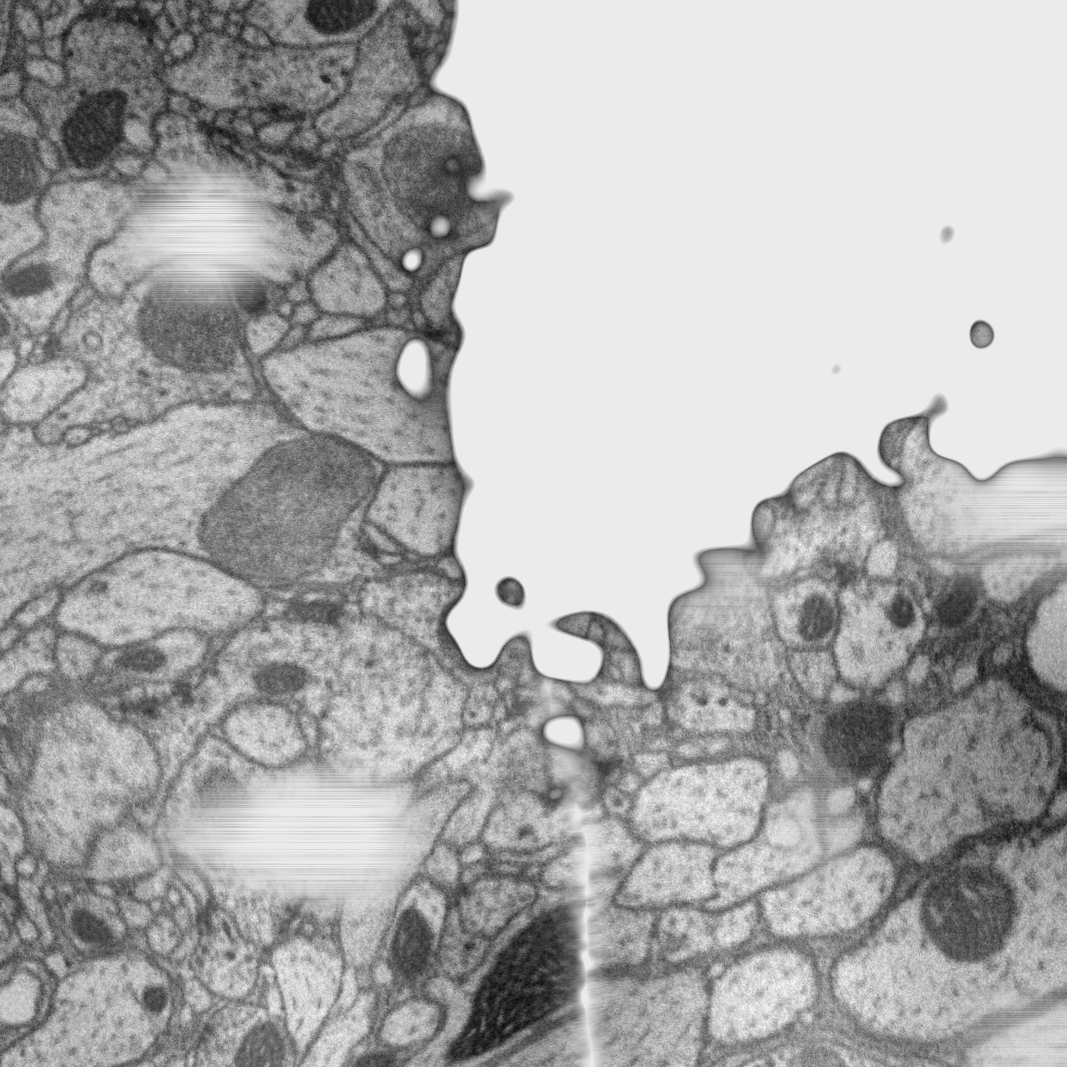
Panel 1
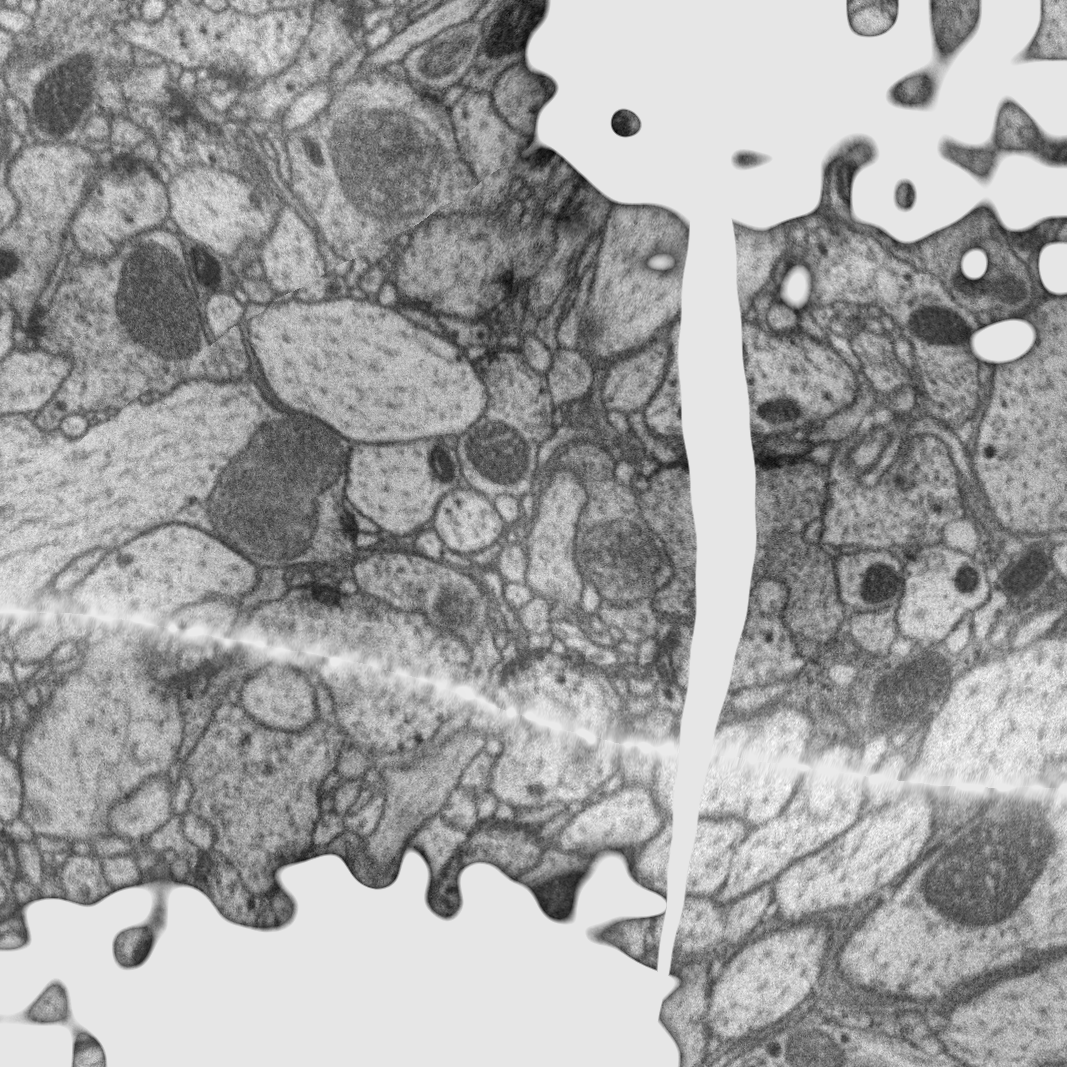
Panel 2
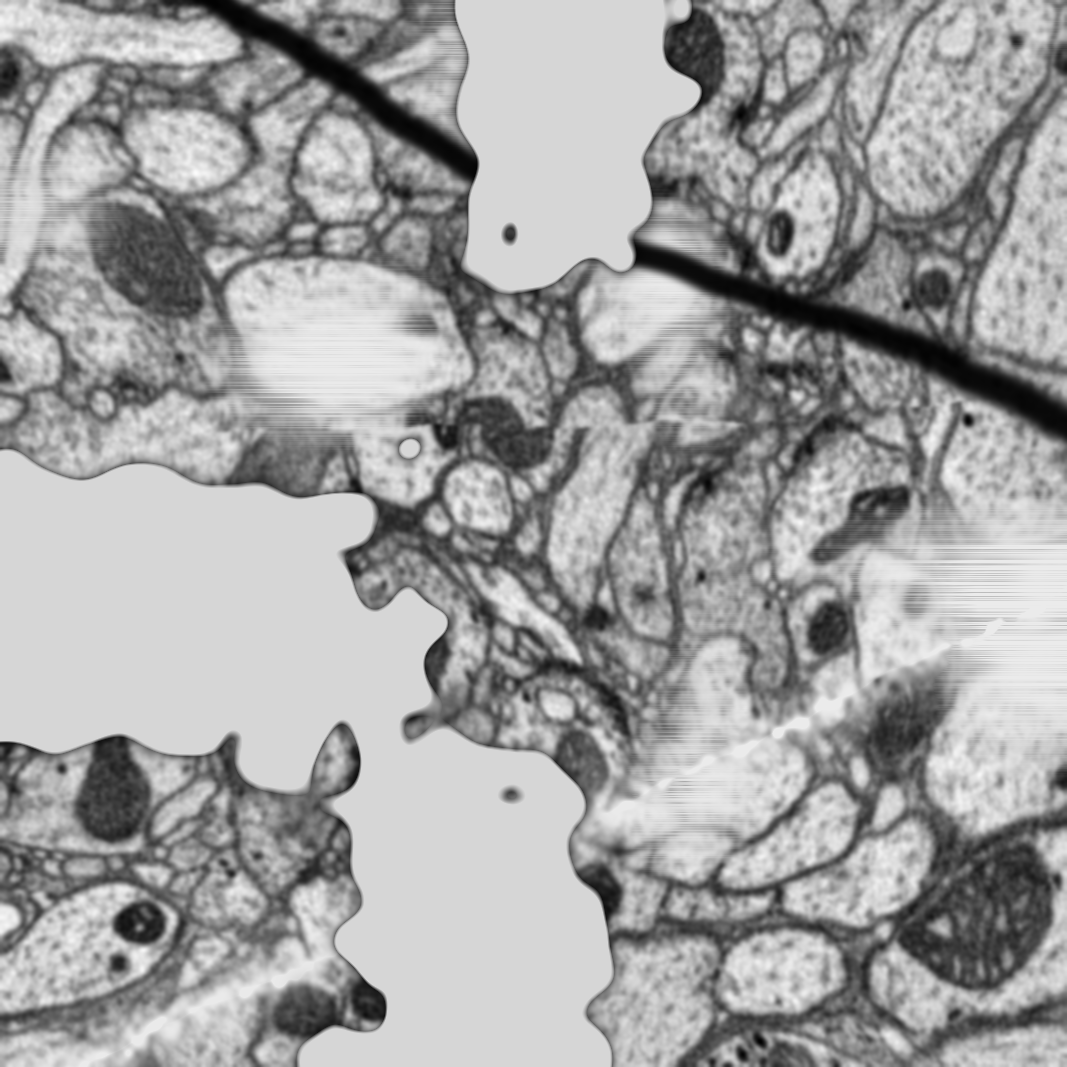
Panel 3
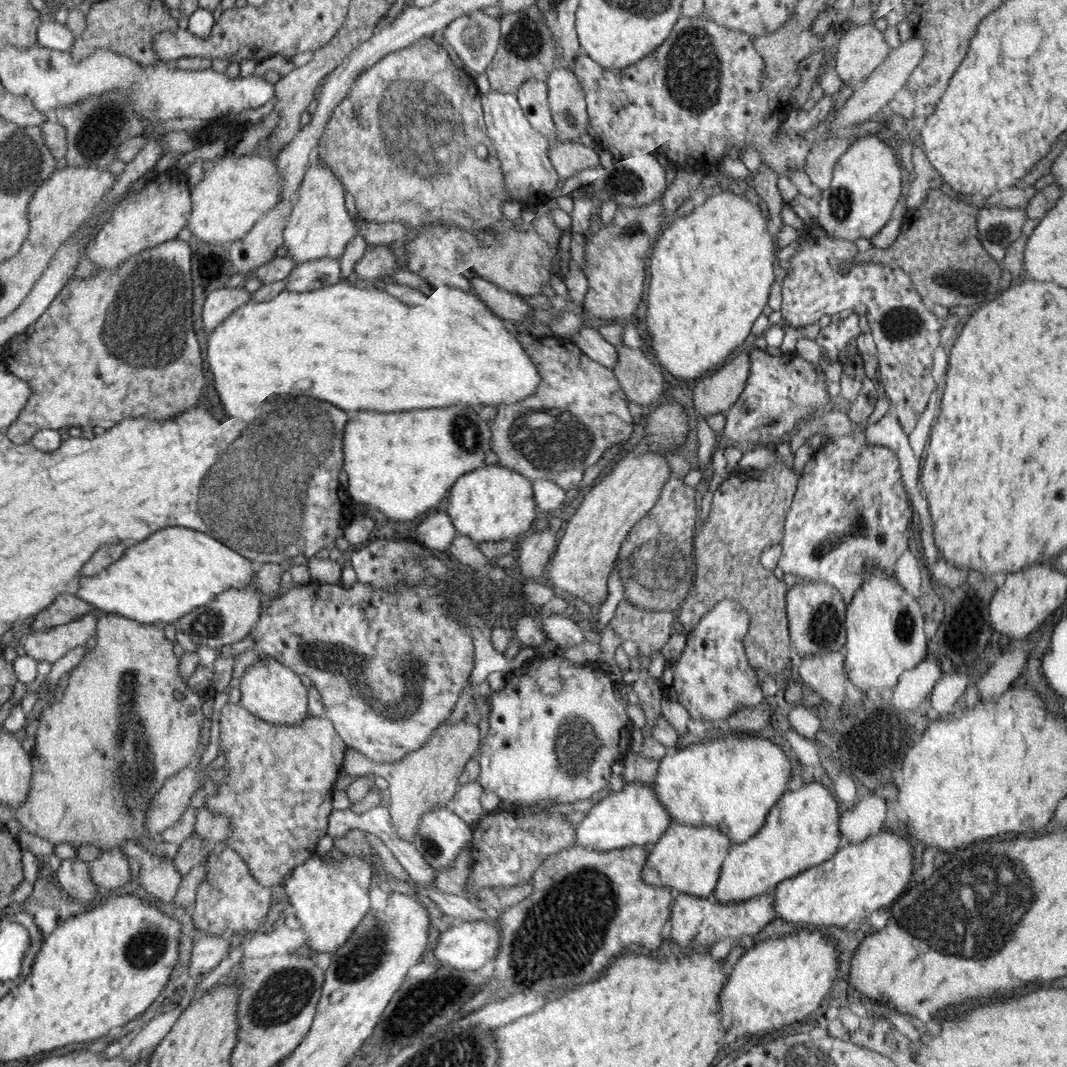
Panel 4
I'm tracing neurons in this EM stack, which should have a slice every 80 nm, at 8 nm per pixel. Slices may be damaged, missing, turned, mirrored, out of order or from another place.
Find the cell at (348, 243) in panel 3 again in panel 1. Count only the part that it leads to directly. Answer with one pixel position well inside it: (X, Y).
(332, 326)

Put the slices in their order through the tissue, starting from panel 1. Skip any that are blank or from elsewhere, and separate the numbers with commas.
1, 2, 4, 3

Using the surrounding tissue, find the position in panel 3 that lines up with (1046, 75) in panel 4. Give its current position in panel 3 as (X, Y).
(981, 76)

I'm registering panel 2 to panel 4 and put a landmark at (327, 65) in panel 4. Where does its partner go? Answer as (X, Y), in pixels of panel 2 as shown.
(280, 92)

